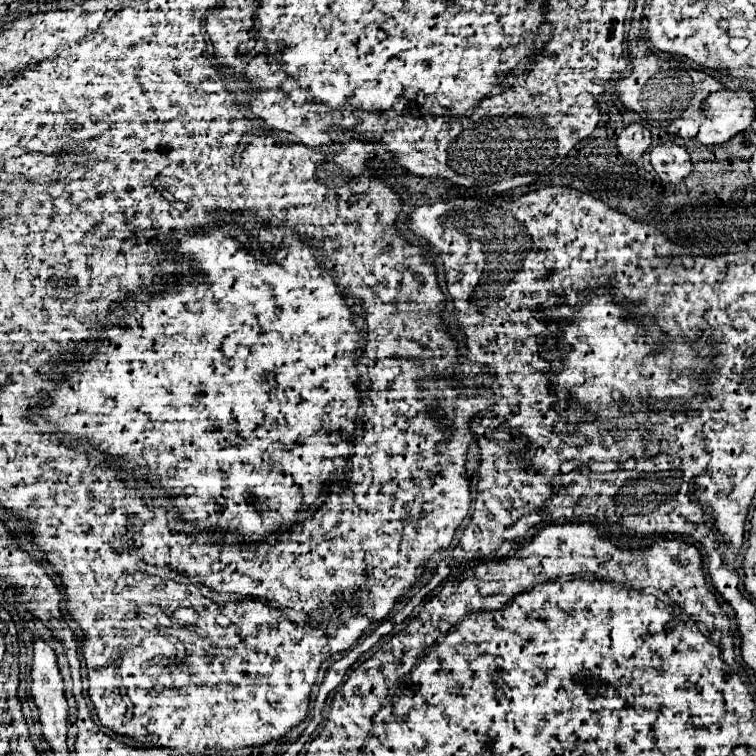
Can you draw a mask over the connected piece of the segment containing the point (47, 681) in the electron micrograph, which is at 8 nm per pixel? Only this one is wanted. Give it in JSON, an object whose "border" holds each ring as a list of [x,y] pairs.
{"border":[[[45,641],[35,643],[35,655],[33,655],[33,669],[31,669],[33,685],[31,685],[31,699],[35,701],[39,709],[39,721],[43,725],[43,737],[47,739],[51,751],[65,751],[65,739],[67,739],[67,699],[63,695],[63,679],[55,661],[53,649]]]}

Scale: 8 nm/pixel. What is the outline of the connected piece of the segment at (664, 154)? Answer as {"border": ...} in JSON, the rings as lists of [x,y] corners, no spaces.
{"border":[[[675,143],[657,145],[651,149],[651,165],[661,181],[679,183],[691,173],[691,159],[685,147]]]}

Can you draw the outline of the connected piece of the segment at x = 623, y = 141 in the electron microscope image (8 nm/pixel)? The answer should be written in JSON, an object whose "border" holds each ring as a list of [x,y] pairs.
{"border":[[[633,123],[617,137],[617,149],[627,161],[637,161],[651,147],[651,133],[645,125]]]}

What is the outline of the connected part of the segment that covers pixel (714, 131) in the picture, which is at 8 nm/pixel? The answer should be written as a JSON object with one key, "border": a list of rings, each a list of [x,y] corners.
{"border":[[[727,89],[717,91],[705,99],[701,109],[705,111],[705,121],[703,121],[699,135],[697,135],[697,141],[701,145],[727,143],[737,133],[743,133],[751,125],[753,115],[755,115],[755,103],[747,91],[727,91]]]}

